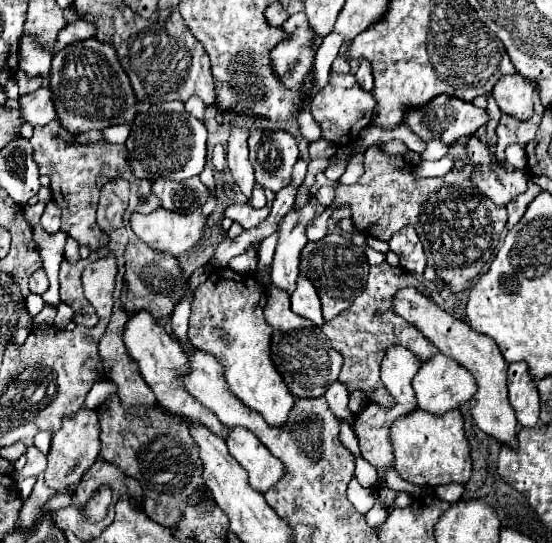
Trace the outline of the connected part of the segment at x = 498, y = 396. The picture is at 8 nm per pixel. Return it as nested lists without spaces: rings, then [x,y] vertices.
[[[415,287],[397,291],[393,295],[391,303],[393,303],[393,311],[397,315],[401,315],[405,321],[409,321],[411,325],[415,325],[439,349],[439,353],[455,359],[459,365],[463,365],[475,377],[477,391],[469,403],[471,403],[471,415],[473,415],[477,427],[481,431],[485,431],[487,435],[499,439],[501,443],[515,447],[517,445],[515,443],[517,419],[515,419],[515,411],[507,399],[507,379],[505,379],[507,363],[505,363],[497,343],[483,333],[471,331],[465,321],[455,319],[447,311],[443,311],[433,299],[419,293]]]

